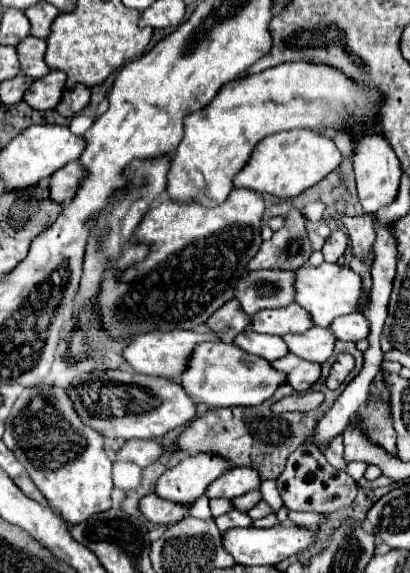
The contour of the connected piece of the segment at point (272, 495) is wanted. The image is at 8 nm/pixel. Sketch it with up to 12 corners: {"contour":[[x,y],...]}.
{"contour":[[273,480],[261,484],[263,498],[271,504],[271,514],[283,506]]}

